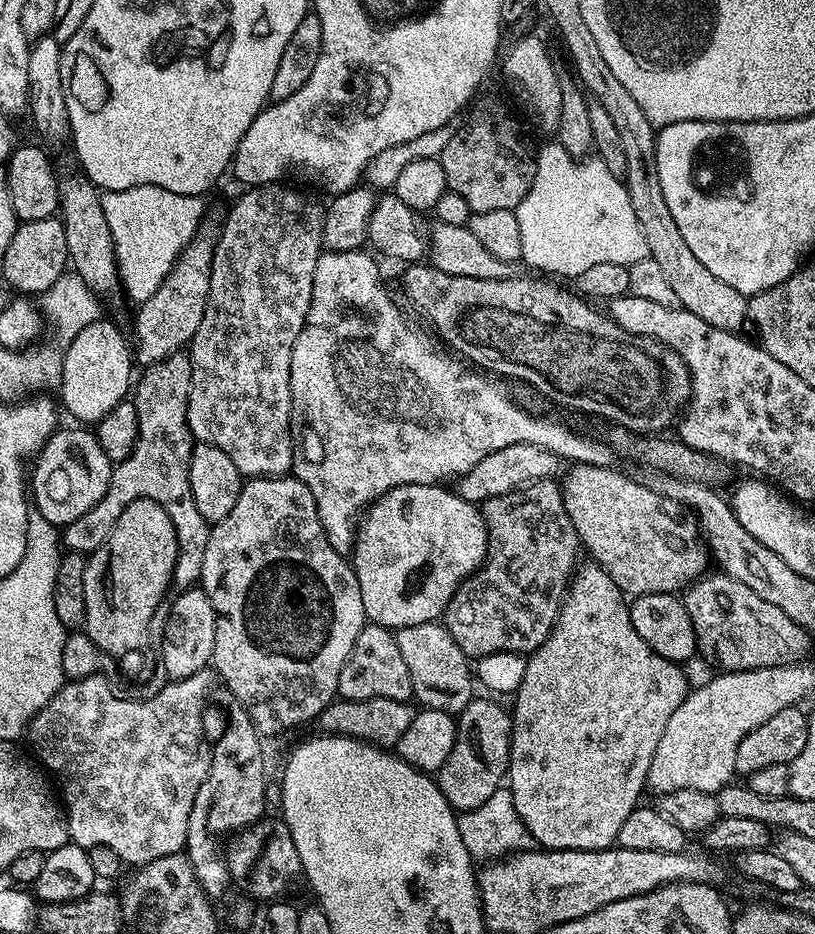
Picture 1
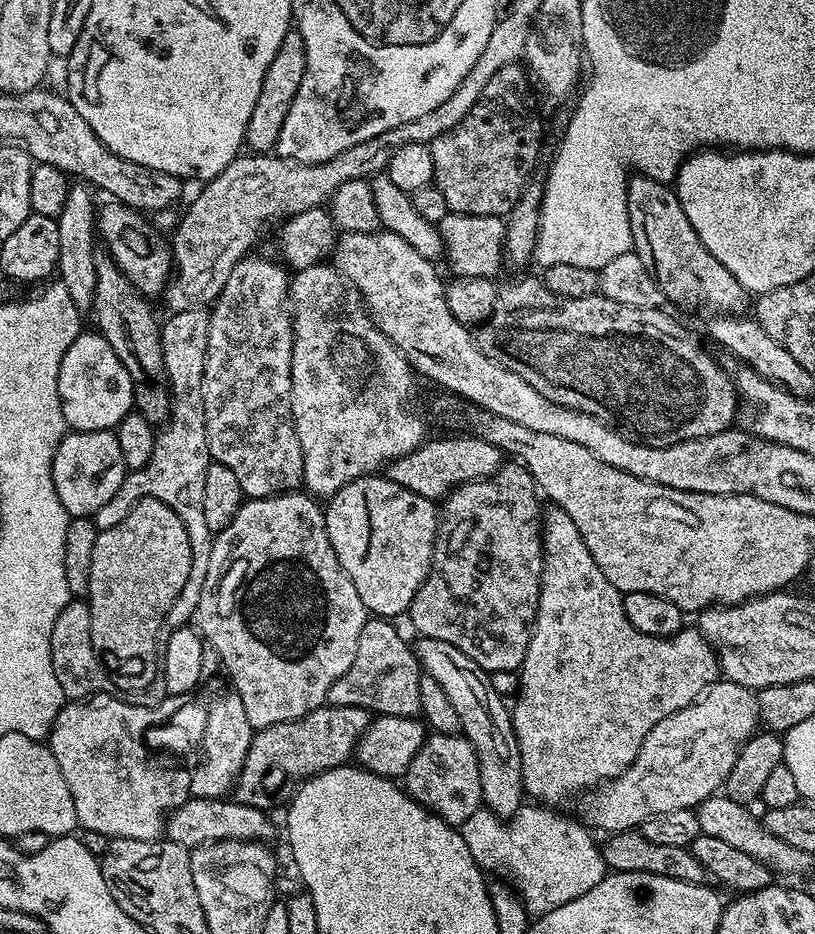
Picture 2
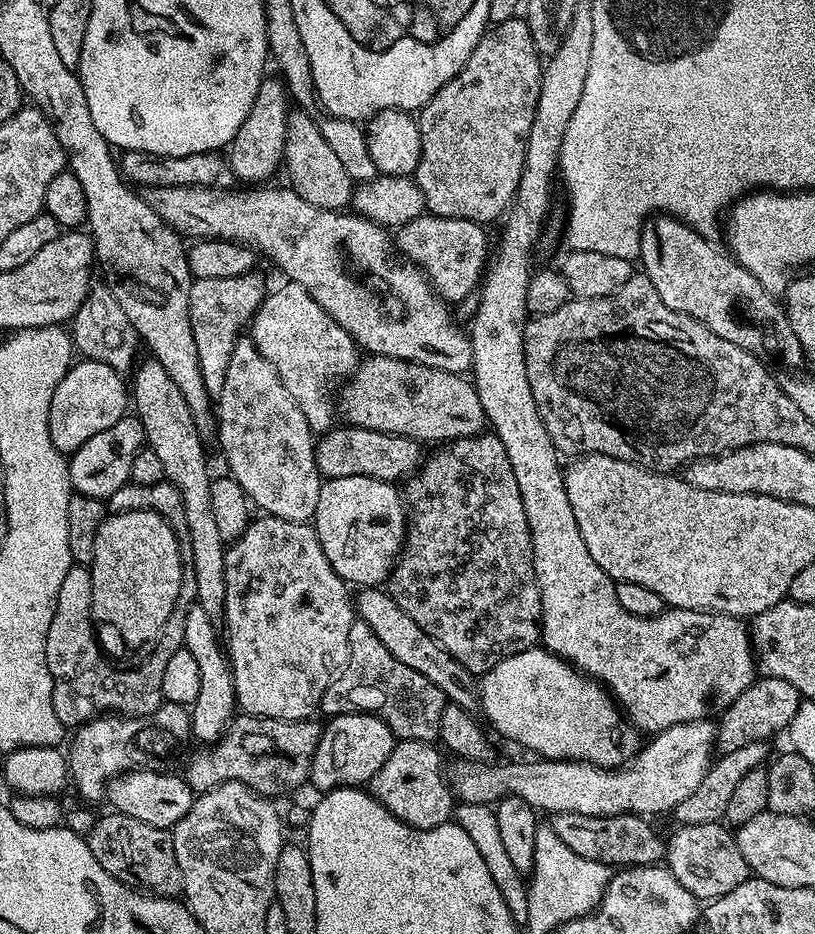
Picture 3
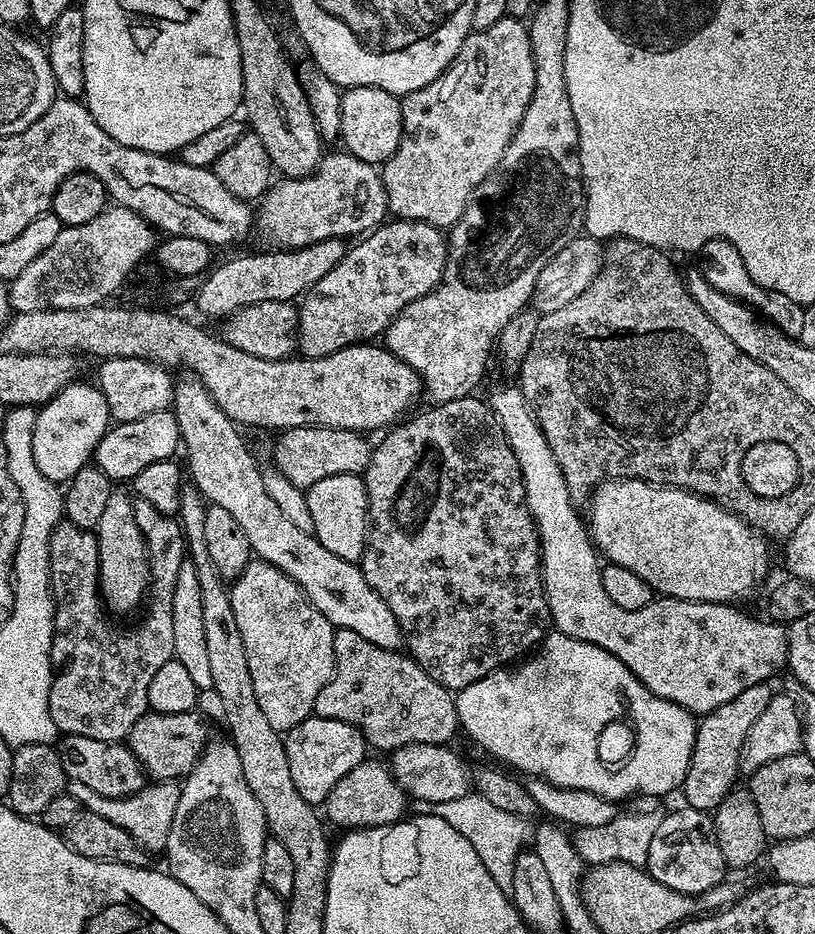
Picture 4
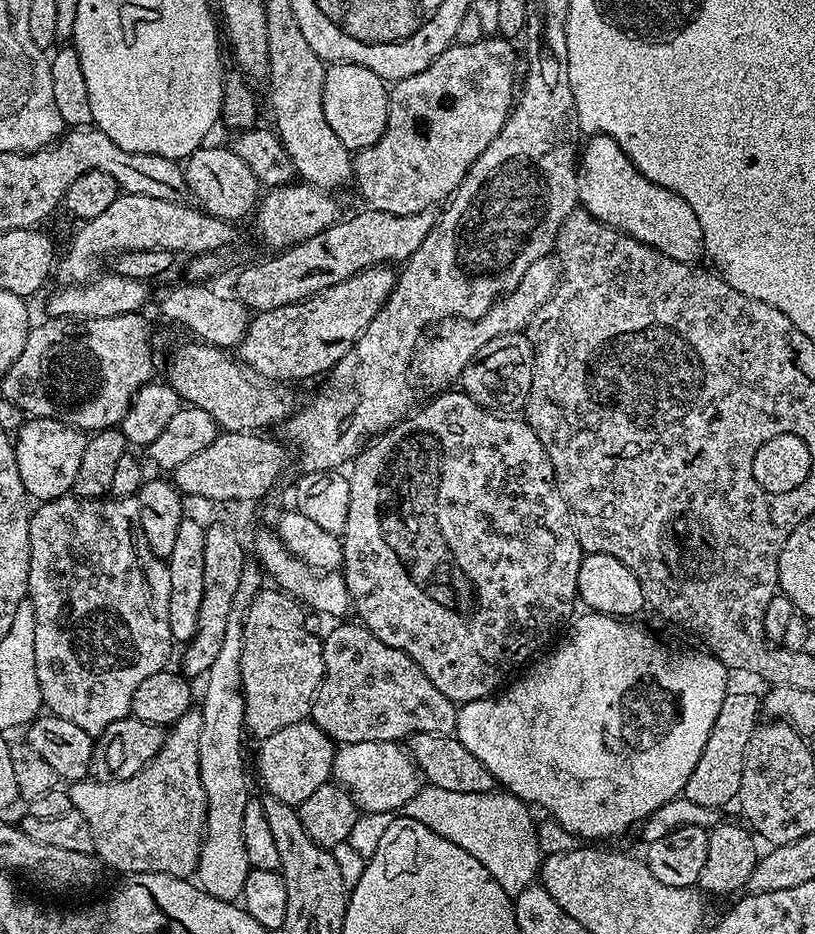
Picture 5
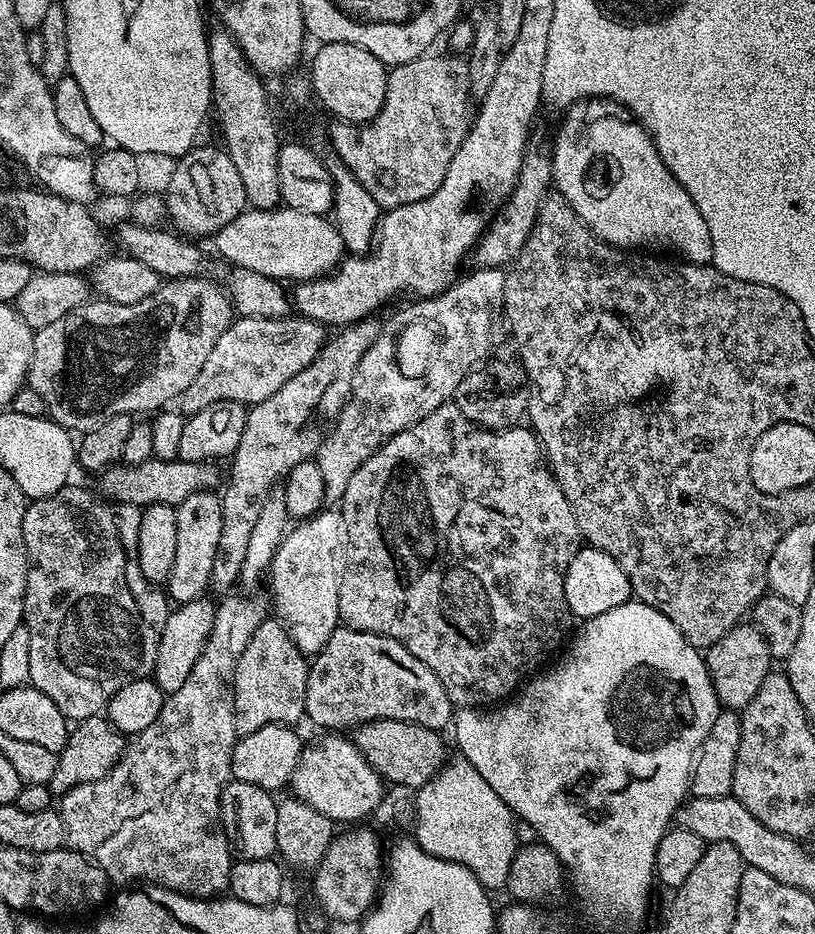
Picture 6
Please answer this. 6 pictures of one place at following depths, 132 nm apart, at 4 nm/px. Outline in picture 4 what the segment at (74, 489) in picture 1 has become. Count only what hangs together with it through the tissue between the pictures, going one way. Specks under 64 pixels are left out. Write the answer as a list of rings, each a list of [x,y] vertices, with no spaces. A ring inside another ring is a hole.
[[[169,410],[158,414],[146,414],[146,418],[136,418],[134,422],[122,422],[109,427],[102,442],[98,442],[94,463],[113,482],[130,482],[141,470],[146,470],[146,466],[173,459],[177,455],[176,448],[178,452],[181,444],[180,427],[175,412]]]

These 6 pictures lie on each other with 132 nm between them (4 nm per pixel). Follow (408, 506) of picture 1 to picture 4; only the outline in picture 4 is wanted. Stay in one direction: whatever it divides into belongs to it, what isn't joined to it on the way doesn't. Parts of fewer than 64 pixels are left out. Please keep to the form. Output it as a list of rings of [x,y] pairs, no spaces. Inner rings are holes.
[[[334,474],[330,478],[322,478],[322,482],[314,482],[306,490],[310,518],[314,518],[311,533],[330,550],[330,554],[338,554],[338,558],[356,562],[363,557],[366,537],[370,531],[368,519],[368,491],[364,485],[363,475]]]

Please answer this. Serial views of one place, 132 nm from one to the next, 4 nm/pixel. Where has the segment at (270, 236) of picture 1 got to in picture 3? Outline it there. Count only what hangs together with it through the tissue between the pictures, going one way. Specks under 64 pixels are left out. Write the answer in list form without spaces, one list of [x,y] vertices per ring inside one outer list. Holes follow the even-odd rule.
[[[241,338],[230,354],[230,366],[226,366],[226,382],[222,382],[220,391],[214,400],[214,420],[218,427],[214,436],[220,439],[220,448],[224,451],[224,460],[228,463],[227,471],[236,479],[238,486],[248,496],[261,513],[277,516],[290,522],[308,522],[318,510],[318,494],[322,477],[316,465],[316,444],[311,426],[306,422],[306,414],[298,402],[282,386],[278,370],[256,349],[251,339]]]

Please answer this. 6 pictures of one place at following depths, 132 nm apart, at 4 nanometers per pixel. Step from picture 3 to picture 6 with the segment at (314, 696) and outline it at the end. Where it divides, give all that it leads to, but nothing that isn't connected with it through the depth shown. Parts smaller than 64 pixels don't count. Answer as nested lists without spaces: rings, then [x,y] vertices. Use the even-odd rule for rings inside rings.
[[[265,618],[258,630],[254,630],[254,638],[246,642],[236,663],[232,679],[232,705],[237,729],[245,733],[271,724],[299,725],[299,720],[305,719],[308,665],[305,653],[298,650],[287,627],[279,619]]]

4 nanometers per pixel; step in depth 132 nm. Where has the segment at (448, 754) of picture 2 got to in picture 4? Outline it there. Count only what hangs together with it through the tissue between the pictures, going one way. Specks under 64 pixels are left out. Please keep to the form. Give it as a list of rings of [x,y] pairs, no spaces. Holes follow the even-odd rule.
[[[366,758],[334,790],[330,790],[328,799],[322,805],[323,815],[329,825],[337,824],[340,830],[358,828],[381,828],[387,824],[397,824],[405,819],[409,811],[410,797],[397,782],[396,774],[387,763]],[[405,811],[405,812],[404,812]],[[328,815],[328,816],[327,816]],[[332,823],[332,824],[331,824]]]

